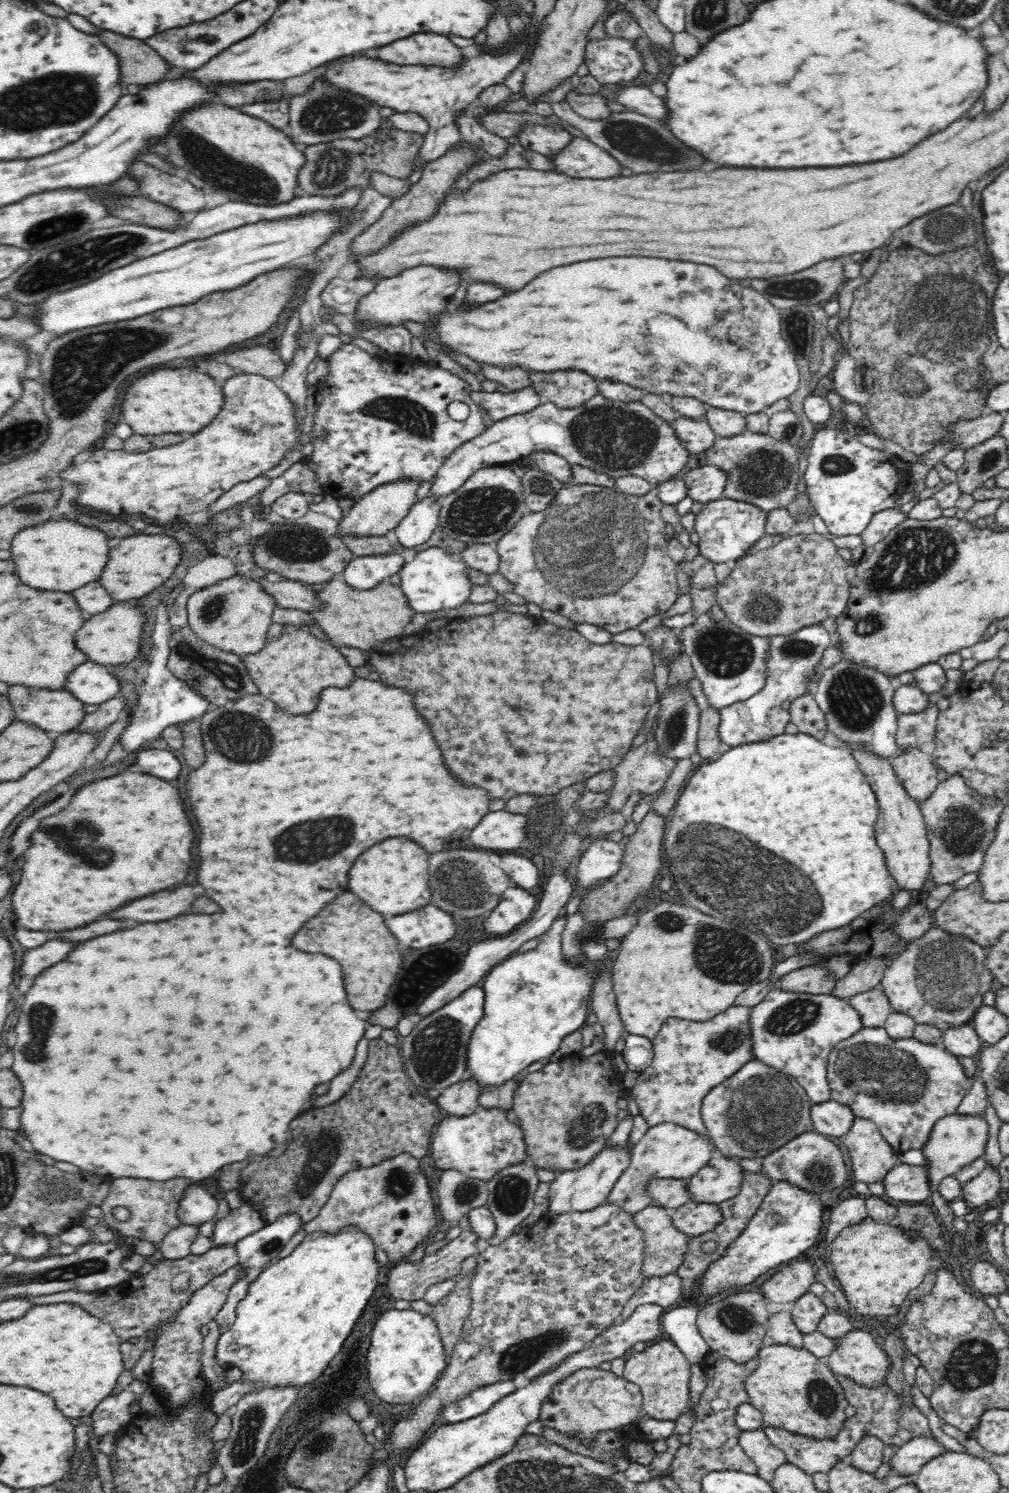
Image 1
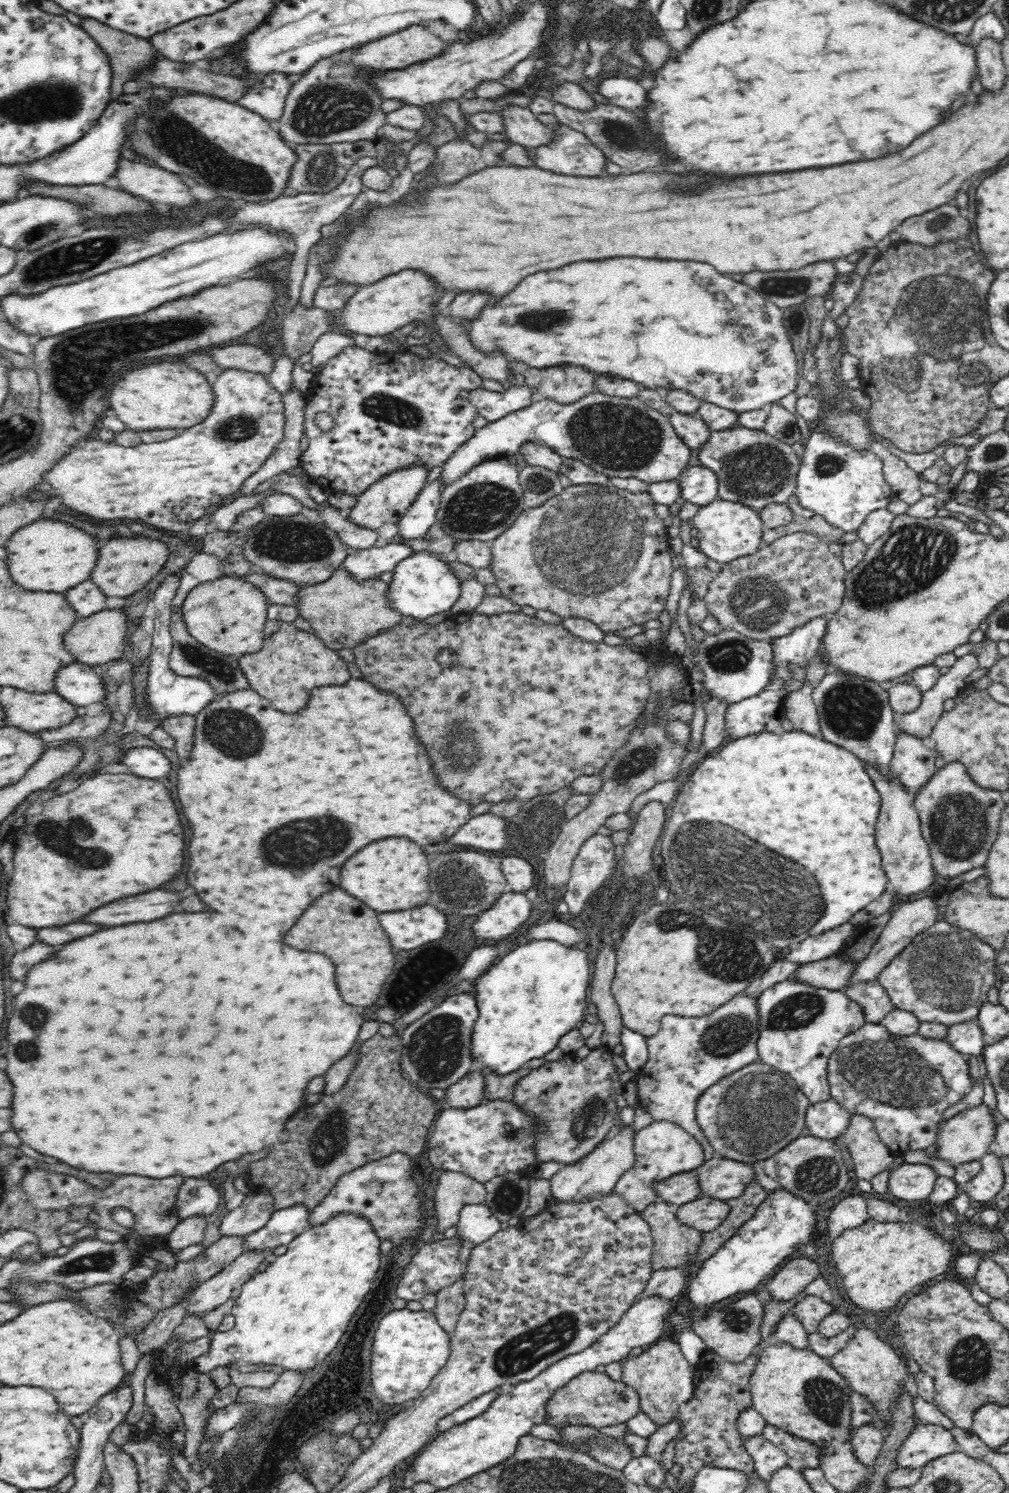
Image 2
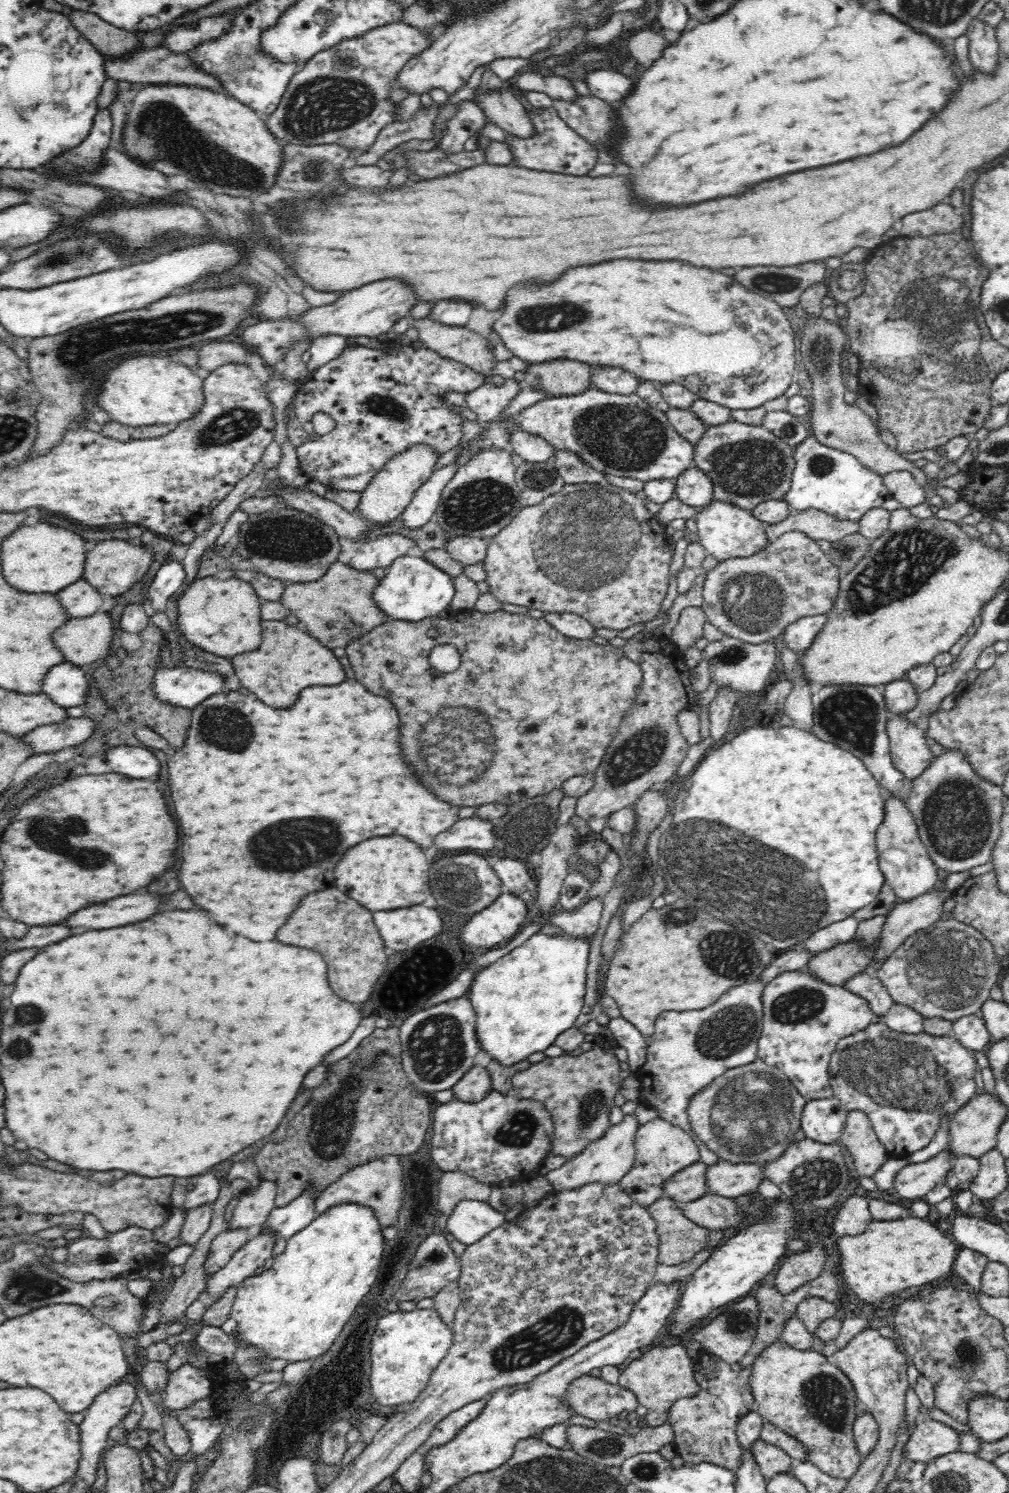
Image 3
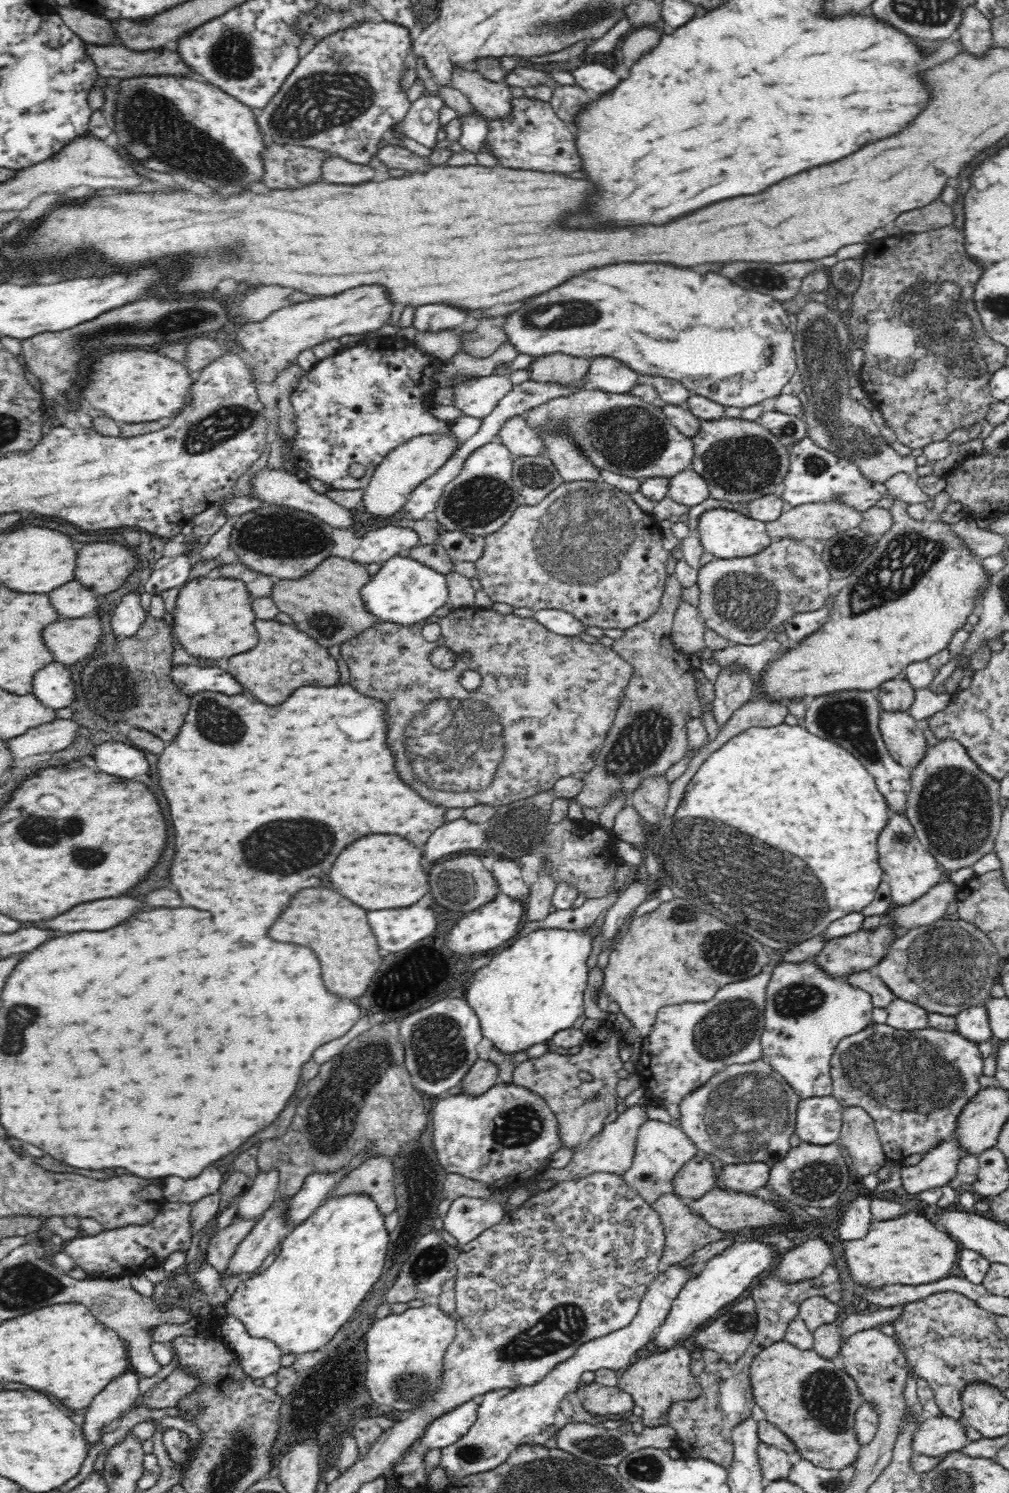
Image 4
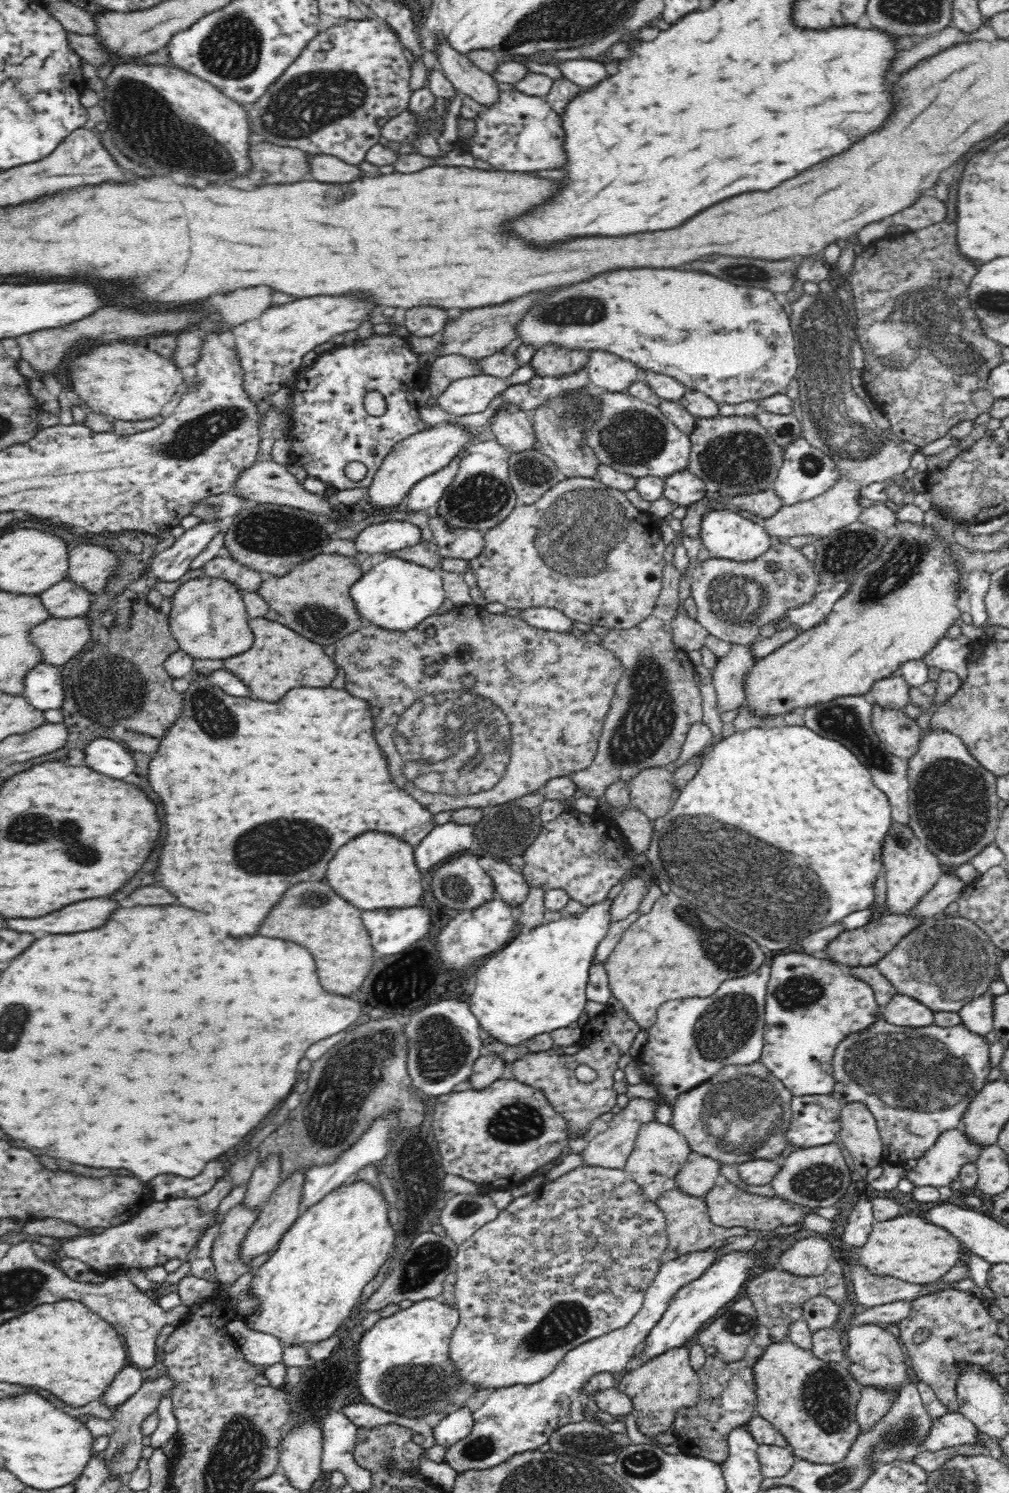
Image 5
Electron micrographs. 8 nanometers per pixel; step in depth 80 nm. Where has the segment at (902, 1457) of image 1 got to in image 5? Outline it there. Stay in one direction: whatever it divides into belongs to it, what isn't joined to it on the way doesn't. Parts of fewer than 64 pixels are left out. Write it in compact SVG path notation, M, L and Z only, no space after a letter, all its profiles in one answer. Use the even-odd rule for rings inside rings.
M947 1412L944 1416L933 1418L922 1445L926 1451L936 1452L953 1446L979 1444L978 1431L962 1413Z

